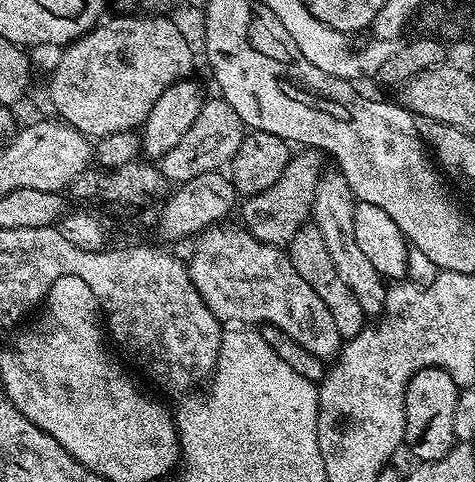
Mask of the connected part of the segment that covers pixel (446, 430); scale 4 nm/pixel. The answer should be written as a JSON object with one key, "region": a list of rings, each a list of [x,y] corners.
{"region":[[[424,369],[407,383],[405,392],[405,439],[411,452],[421,463],[441,463],[455,448],[451,423],[455,416],[455,399],[459,392],[458,378],[442,369]]]}

